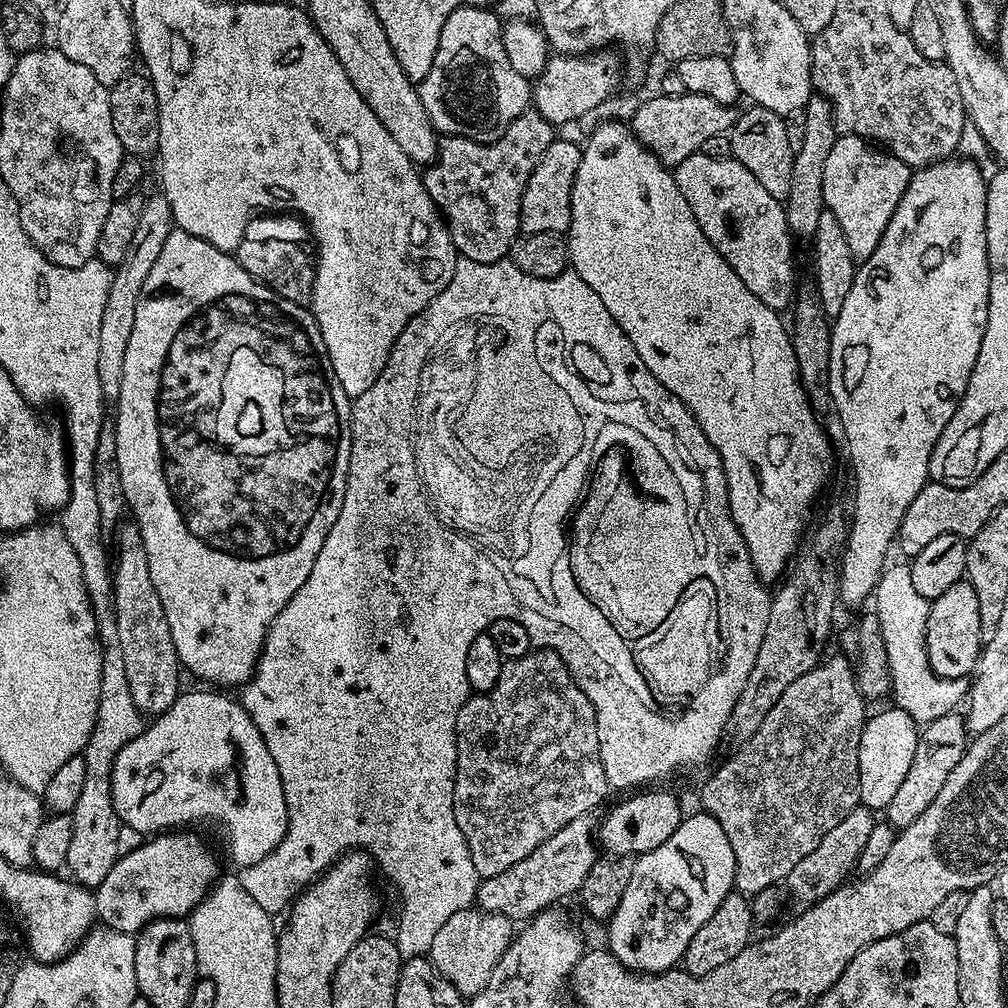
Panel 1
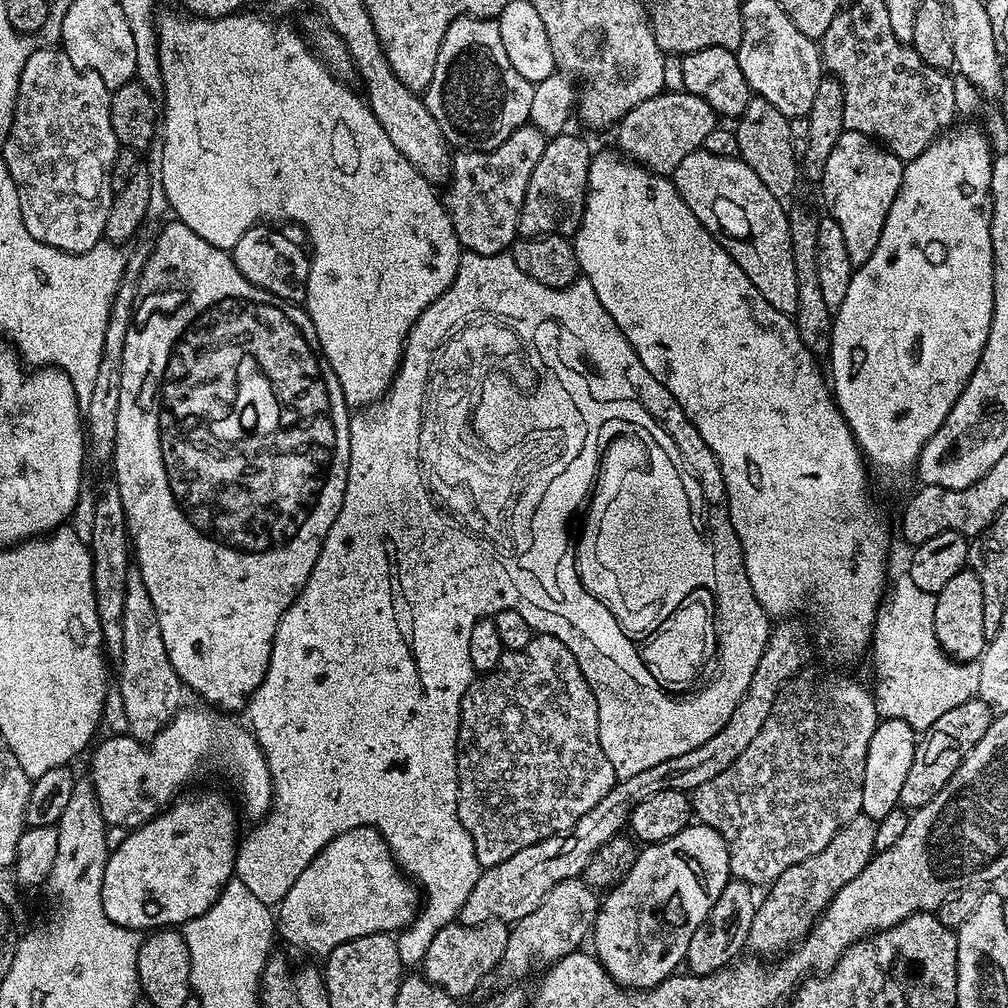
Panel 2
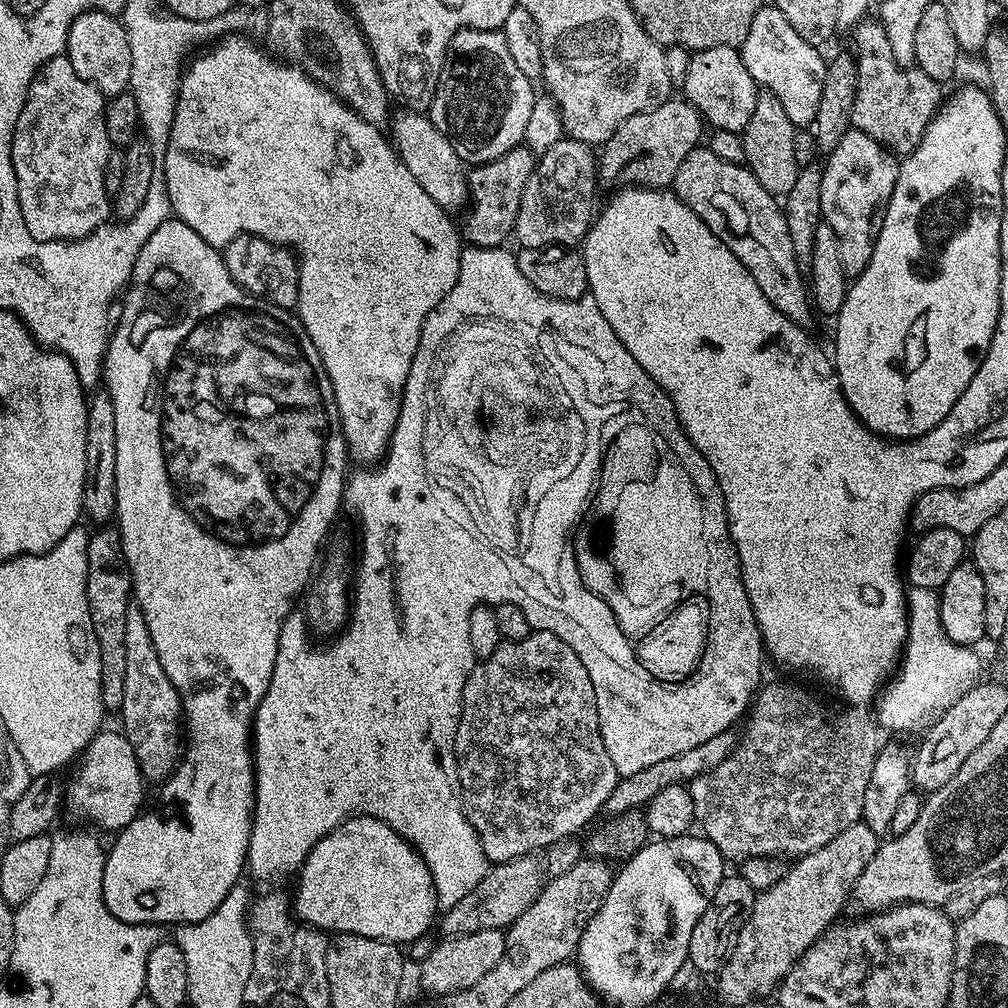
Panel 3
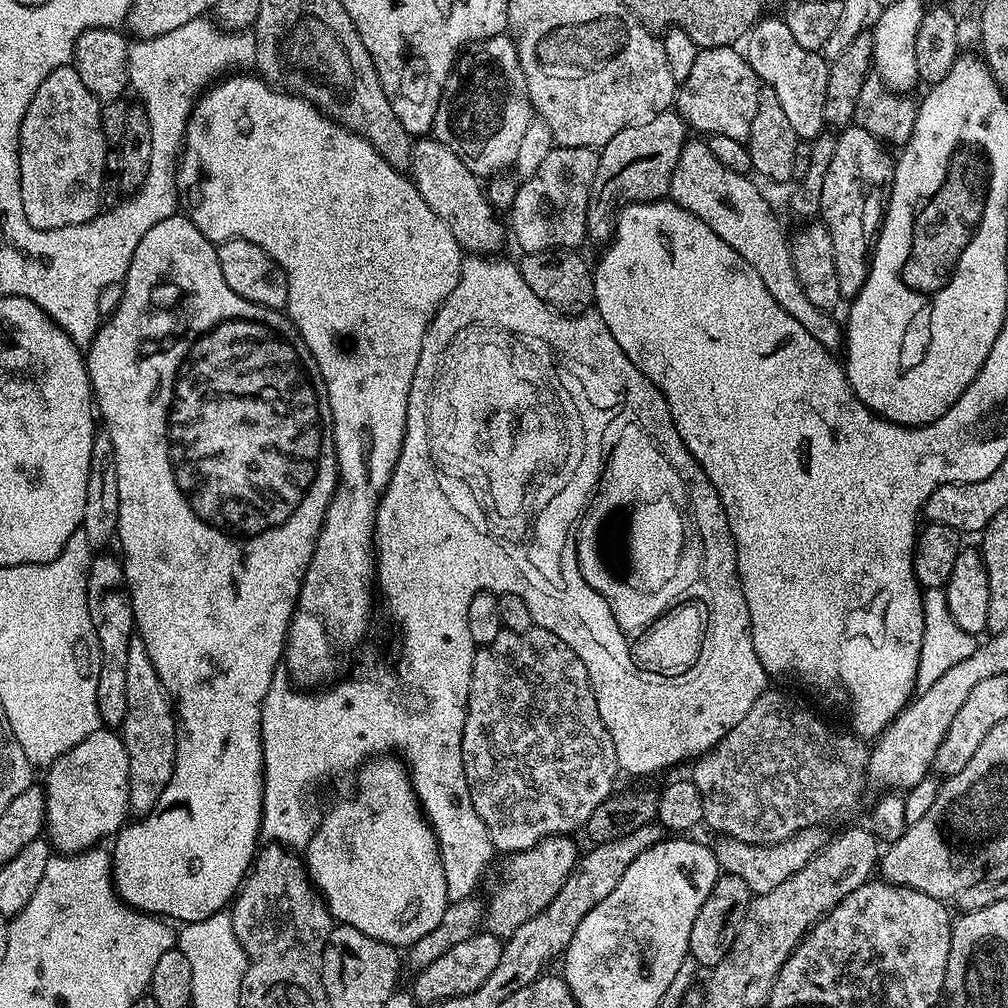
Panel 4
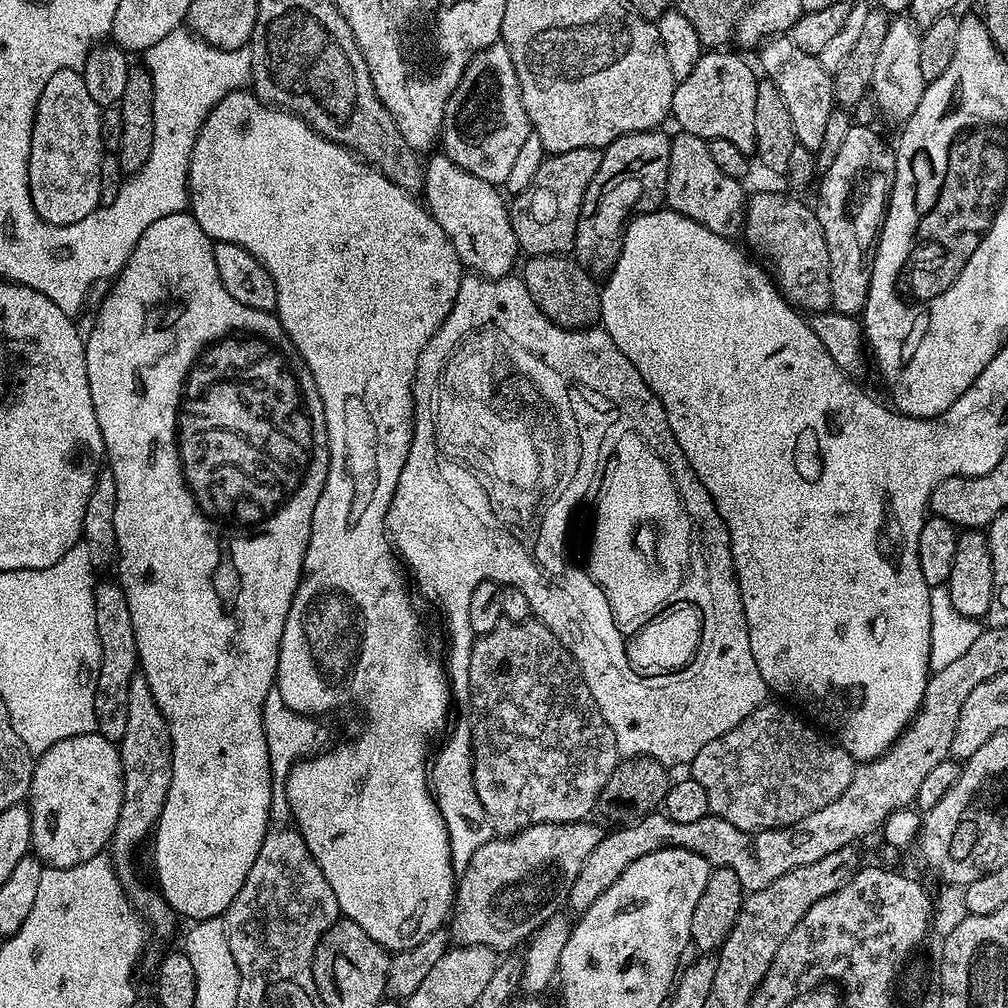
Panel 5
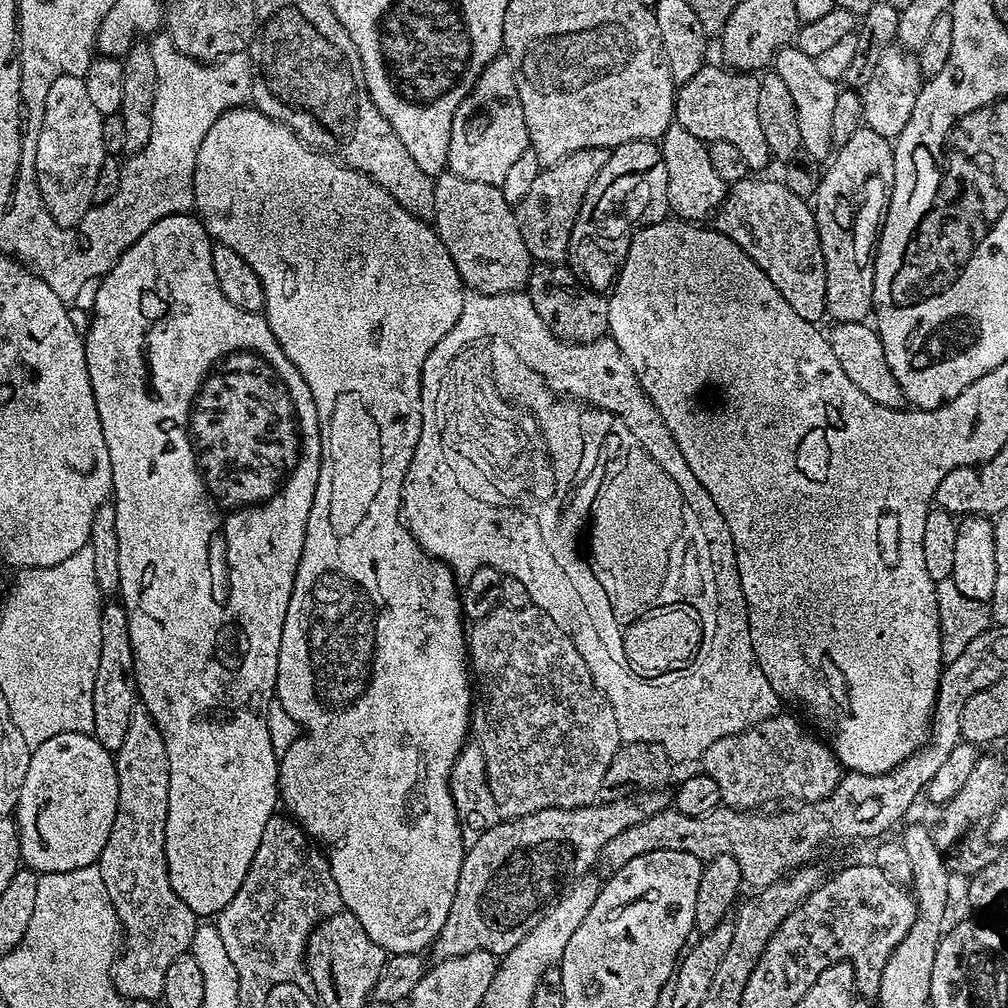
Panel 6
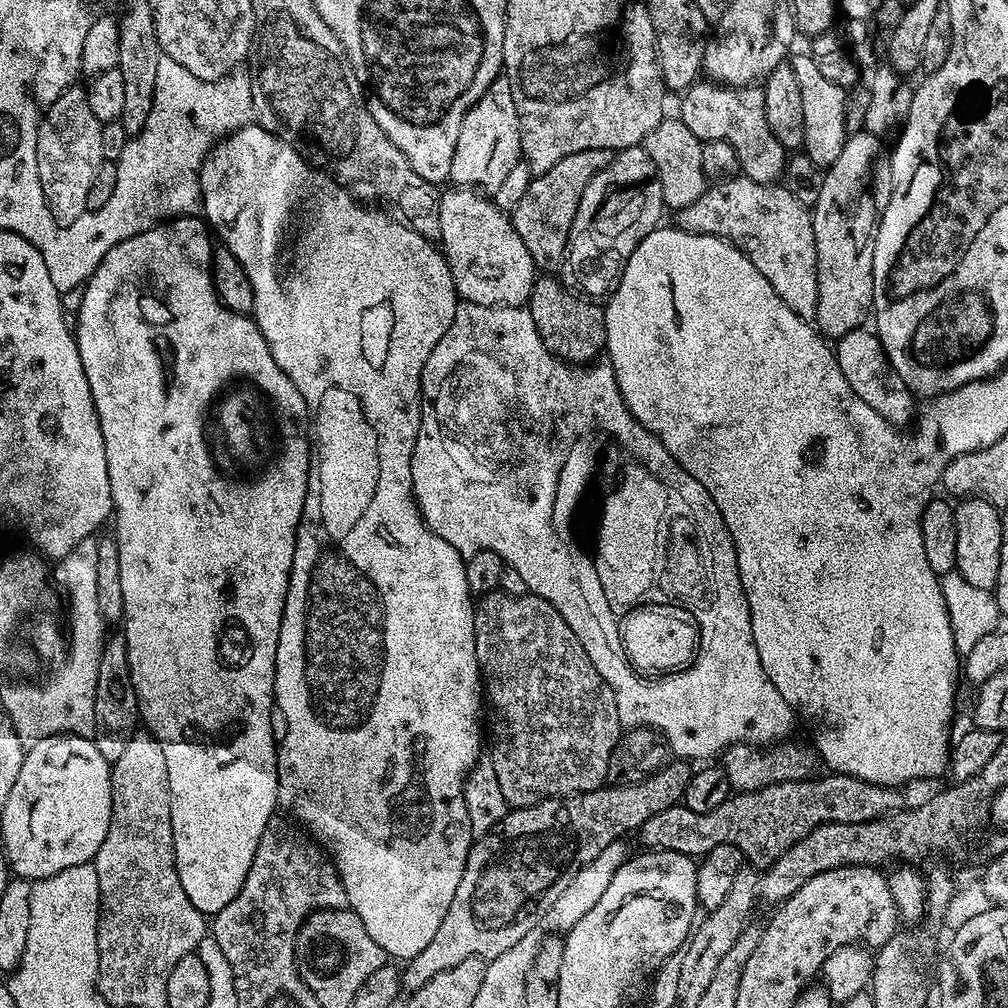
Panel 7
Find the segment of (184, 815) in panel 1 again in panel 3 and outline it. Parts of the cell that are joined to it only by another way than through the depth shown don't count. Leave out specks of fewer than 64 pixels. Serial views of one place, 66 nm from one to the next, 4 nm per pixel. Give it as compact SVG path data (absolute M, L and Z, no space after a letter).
M101 730L84 749L83 760L84 776L88 779L88 784L84 780L76 780L73 784L67 785L66 796L70 804L72 800L73 806L100 828L119 830L126 827L135 816L140 815L142 811L140 803L144 800L146 787L132 744L125 738L123 731Z

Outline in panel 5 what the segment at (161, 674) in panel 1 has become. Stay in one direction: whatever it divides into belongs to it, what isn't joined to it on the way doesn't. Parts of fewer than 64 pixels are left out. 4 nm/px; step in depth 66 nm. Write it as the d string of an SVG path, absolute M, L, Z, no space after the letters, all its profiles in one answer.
M143 674L133 676L130 682L130 714L126 718L126 734L119 740L118 747L124 771L124 801L116 834L110 845L110 859L117 876L127 882L136 876L132 869L132 855L144 839L147 841L153 835L172 777L170 730L166 718L158 710L158 702L154 702L154 694L150 694L150 686Z

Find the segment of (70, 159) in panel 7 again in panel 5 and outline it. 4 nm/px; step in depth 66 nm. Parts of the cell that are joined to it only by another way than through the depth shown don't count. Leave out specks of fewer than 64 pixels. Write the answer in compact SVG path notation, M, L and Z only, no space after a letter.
M77 69L58 70L38 98L30 138L28 185L34 210L48 224L82 222L99 204L99 164L105 154L100 137L101 107L90 98Z

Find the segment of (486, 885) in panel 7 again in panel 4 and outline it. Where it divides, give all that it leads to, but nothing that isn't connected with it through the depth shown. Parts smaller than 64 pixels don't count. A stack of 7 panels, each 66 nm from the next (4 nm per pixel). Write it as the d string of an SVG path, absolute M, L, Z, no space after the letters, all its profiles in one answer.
M571 835L548 836L537 844L521 847L513 856L504 860L504 869L500 872L500 881L492 892L488 904L486 900L487 931L493 936L507 938L530 918L534 918L562 890L566 878L576 871L578 851Z

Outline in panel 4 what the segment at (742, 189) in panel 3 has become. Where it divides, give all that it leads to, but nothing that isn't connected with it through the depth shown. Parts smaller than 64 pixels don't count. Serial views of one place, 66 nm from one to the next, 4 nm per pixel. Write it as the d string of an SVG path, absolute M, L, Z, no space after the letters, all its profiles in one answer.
M692 138L687 141L678 154L678 166L674 166L674 174L670 182L670 198L678 206L690 210L726 246L730 246L754 270L758 270L758 278L762 278L766 290L770 290L770 298L790 314L806 330L810 330L810 338L814 338L828 352L833 354L841 351L844 343L844 328L825 309L814 306L810 298L806 298L802 282L796 273L796 267L792 264L792 247L788 234L784 234L784 228L780 225L778 217L772 213L766 197L760 193L760 188L755 184L755 179L734 174L734 170L726 170L714 154L710 154L707 143L700 138Z

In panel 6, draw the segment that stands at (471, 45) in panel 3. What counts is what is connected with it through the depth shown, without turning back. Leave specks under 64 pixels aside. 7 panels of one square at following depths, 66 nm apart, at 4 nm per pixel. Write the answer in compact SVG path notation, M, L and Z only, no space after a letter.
M501 54L484 67L470 94L466 94L458 110L454 110L454 122L450 122L447 171L458 178L470 178L470 182L498 186L502 178L506 178L512 163L522 158L529 148L526 118L514 82L514 66L506 54Z

